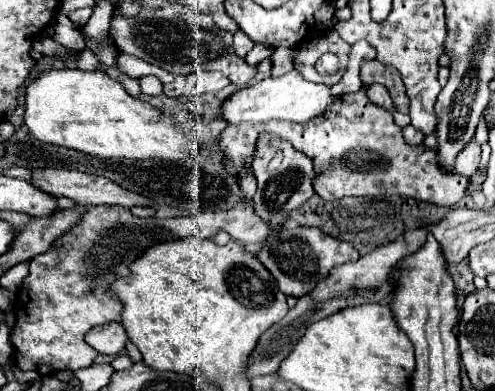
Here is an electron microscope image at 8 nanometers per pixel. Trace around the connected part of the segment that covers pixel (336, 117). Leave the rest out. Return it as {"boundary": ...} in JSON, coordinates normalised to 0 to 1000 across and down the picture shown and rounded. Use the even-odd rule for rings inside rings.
{"boundary":[[[735,225],[715,240],[683,246],[667,281],[610,317],[545,307],[525,317],[489,312],[461,322],[444,353],[444,379],[457,399],[453,425],[473,435],[473,445],[509,435],[509,363],[517,363],[517,343],[529,343],[533,332],[549,332],[554,343],[582,353],[590,373],[634,409],[634,425],[642,430],[638,496],[655,512],[687,512],[695,501],[764,501],[788,491],[885,527],[921,527],[941,501],[949,471],[949,450],[933,450],[921,435],[897,435],[873,379],[820,368],[812,327],[800,322],[792,292],[780,276],[752,266]]]}

